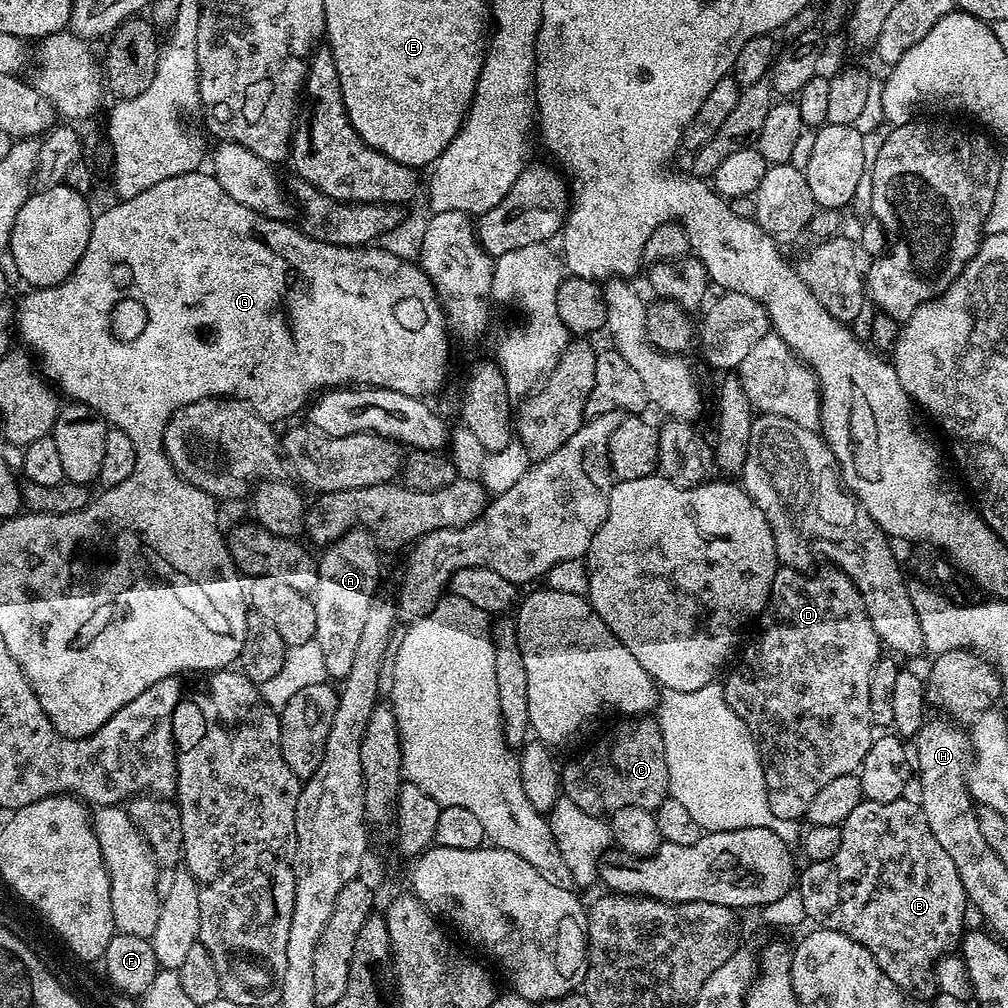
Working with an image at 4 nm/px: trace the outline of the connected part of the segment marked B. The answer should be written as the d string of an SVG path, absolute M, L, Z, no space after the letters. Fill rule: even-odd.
M901 798L894 802L861 800L858 806L854 806L850 818L846 818L846 822L839 827L840 845L838 850L829 860L818 860L809 863L807 865L809 868L801 876L799 873L798 891L802 898L802 906L806 906L806 917L809 921L813 920L813 925L841 932L854 942L858 942L872 955L874 962L878 962L878 966L884 971L886 978L890 978L890 982L894 982L894 986L898 986L904 992L907 992L909 997L915 998L917 1001L920 999L928 1002L938 992L935 978L936 961L957 951L966 931L964 911L969 911L970 905L966 890L962 886L962 878L958 878L958 870L952 859L950 859L950 854L946 854L946 850L942 850L942 846L938 846L938 838L934 838L934 834L930 834L930 822L926 822L926 814L920 809L919 803L915 799L908 799Z

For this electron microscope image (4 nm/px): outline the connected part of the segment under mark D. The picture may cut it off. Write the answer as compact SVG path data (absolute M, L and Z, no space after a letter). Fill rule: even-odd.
M831 566L821 567L811 574L799 568L777 567L768 595L768 604L758 617L759 624L756 637L749 642L748 649L744 652L744 661L729 674L728 680L723 681L724 693L730 710L734 710L738 718L742 718L760 749L760 765L764 771L764 785L768 791L770 810L774 810L774 814L783 820L799 821L807 813L810 802L814 802L814 794L818 794L822 786L834 782L834 778L859 773L862 758L866 758L866 750L870 750L874 739L874 725L870 714L870 670L874 670L874 666L882 659L882 645L878 634L874 634L872 620L862 602L862 594L845 572Z

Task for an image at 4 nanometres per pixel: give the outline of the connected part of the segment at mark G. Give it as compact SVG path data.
M197 170L178 174L177 177L168 178L158 183L158 185L150 187L148 190L143 190L142 194L138 194L137 197L132 197L129 200L121 199L115 203L116 204L110 205L101 216L99 213L99 215L93 219L92 229L90 230L90 242L86 242L86 250L82 254L78 266L74 266L74 270L69 276L63 280L61 284L55 284L49 288L32 288L28 290L28 293L21 298L20 305L15 305L14 308L14 328L15 331L20 331L20 336L24 339L25 345L23 344L23 347L34 353L43 375L47 377L49 381L54 382L55 387L59 389L65 397L68 395L67 399L69 401L86 405L95 415L107 420L111 427L125 432L130 437L130 442L134 442L134 450L139 449L144 456L153 456L154 454L158 454L160 449L163 449L164 431L168 425L169 418L172 417L174 412L177 412L182 406L186 406L190 402L210 400L213 398L242 400L249 408L253 408L264 420L277 422L276 420L290 419L295 412L301 411L300 413L303 413L306 405L317 394L327 389L334 389L337 386L348 386L348 376L352 376L352 372L344 372L344 364L332 364L332 368L328 368L328 360L324 360L324 356L328 356L328 344L324 344L324 280L328 280L328 276L332 276L332 280L336 280L336 276L340 276L340 280L352 280L352 276L356 276L356 272L360 272L360 264L380 264L380 259L385 255L381 249L376 249L376 246L339 248L333 244L327 244L321 240L310 238L299 227L293 226L293 228L291 228L291 223L266 218L262 214L250 210L250 206L242 206L242 202L234 202L234 198L230 198L230 194L226 194L226 190L222 190L222 186L218 186L215 176L208 170Z

